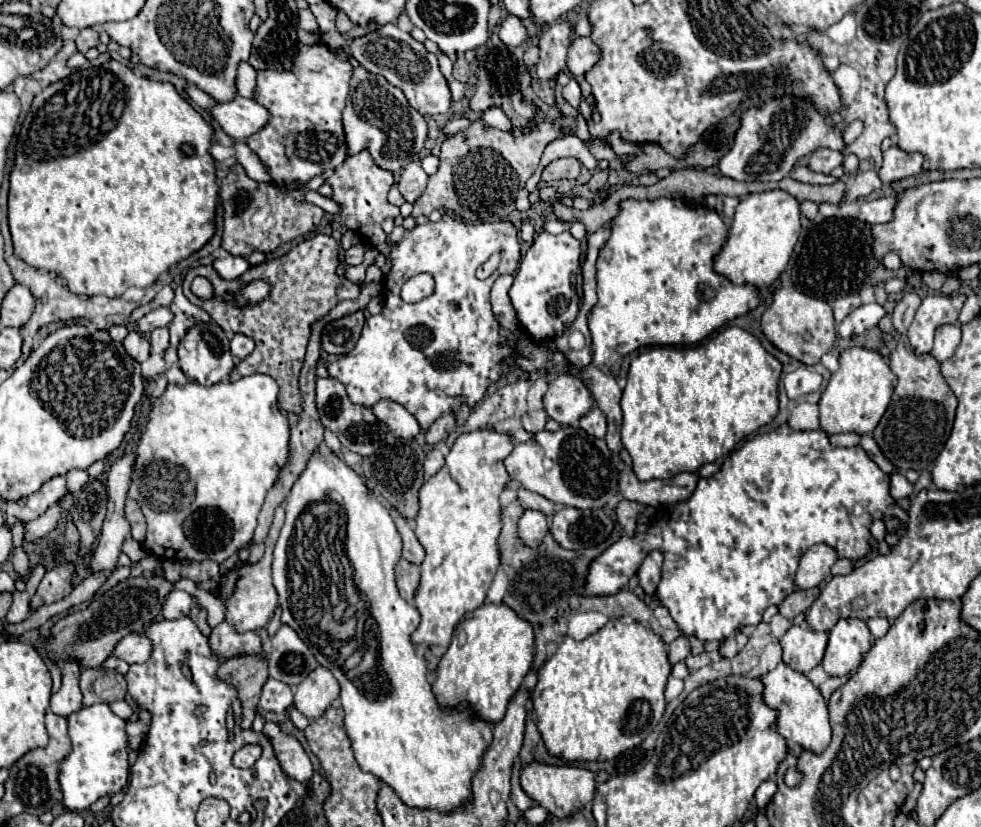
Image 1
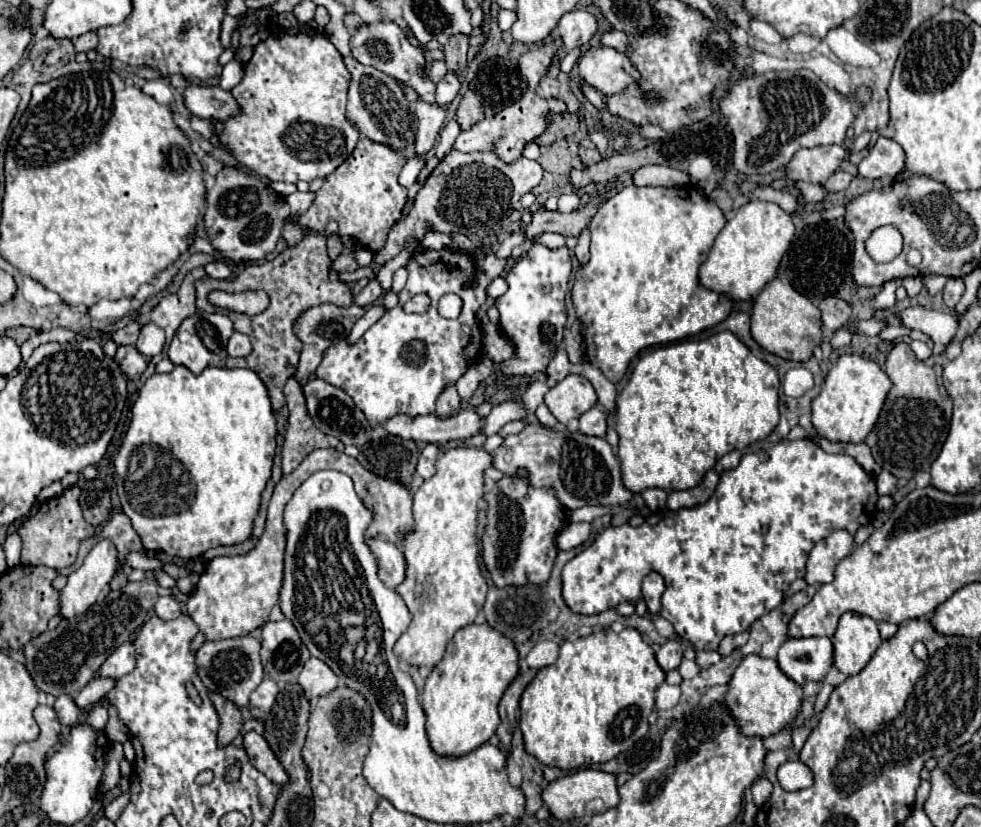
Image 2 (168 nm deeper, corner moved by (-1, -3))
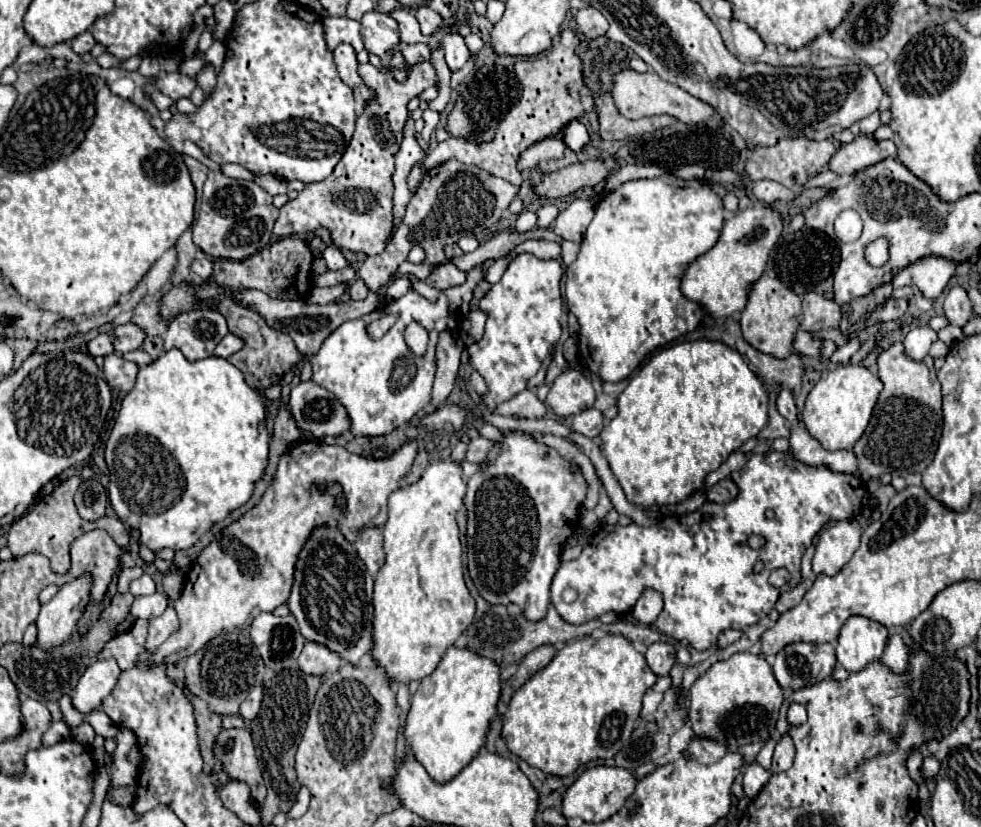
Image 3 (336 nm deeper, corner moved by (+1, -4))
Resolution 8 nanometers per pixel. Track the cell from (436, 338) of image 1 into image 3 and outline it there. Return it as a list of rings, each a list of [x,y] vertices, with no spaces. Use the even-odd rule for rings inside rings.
[[[409,290],[399,300],[387,302],[383,308],[373,310],[361,318],[347,320],[335,332],[331,332],[317,354],[311,356],[311,380],[325,390],[333,392],[337,400],[349,412],[349,422],[353,436],[381,436],[389,434],[395,428],[409,422],[415,414],[429,408],[431,386],[435,376],[435,344],[441,330],[455,330],[457,318],[449,310],[445,294],[439,294],[435,302],[423,298],[415,290]],[[385,314],[397,314],[397,322],[391,330],[379,338],[371,340],[365,326],[373,320],[379,320]],[[409,320],[419,322],[429,332],[429,346],[423,358],[417,358],[409,352],[405,344],[405,328]]]

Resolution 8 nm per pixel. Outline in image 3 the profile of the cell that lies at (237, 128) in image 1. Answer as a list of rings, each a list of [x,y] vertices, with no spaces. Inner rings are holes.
[[[163,72],[155,78],[155,86],[167,94],[171,100],[179,100],[183,96],[191,96],[193,88],[195,88],[195,80],[185,76],[185,74],[179,74],[179,72]]]

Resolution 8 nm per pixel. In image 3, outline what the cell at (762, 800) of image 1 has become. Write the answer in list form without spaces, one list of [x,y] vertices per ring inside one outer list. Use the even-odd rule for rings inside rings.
[[[757,762],[749,764],[747,772],[745,772],[745,778],[743,778],[743,792],[745,792],[745,796],[755,798],[757,792],[767,784],[769,776],[771,776],[771,772],[765,770],[763,766],[759,766]]]

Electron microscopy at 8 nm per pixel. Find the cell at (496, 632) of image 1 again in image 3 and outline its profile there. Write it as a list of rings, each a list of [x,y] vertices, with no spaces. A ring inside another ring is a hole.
[[[451,646],[445,652],[439,666],[419,682],[419,688],[411,698],[411,708],[405,722],[405,740],[415,760],[427,770],[427,774],[437,784],[453,780],[453,776],[457,776],[457,772],[461,772],[461,768],[465,768],[469,760],[473,760],[473,756],[477,756],[477,752],[483,748],[489,720],[497,714],[499,692],[501,692],[499,666],[489,658],[479,658],[467,648],[455,648],[455,646]]]

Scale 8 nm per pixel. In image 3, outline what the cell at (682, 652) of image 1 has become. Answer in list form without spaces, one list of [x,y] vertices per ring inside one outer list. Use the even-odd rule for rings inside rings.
[[[669,642],[651,644],[645,652],[645,660],[657,676],[667,676],[671,666],[675,664],[675,648]]]

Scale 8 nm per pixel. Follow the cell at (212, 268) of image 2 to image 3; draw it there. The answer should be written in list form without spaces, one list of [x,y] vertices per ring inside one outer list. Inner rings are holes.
[[[199,254],[199,256],[191,262],[191,270],[193,270],[197,276],[201,276],[203,280],[207,280],[207,278],[211,276],[211,272],[213,272],[213,262],[211,262],[205,254]]]

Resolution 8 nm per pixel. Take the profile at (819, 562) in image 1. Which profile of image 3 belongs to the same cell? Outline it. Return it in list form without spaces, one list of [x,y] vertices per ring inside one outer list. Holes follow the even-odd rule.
[[[841,520],[833,528],[819,536],[819,544],[813,556],[815,574],[837,574],[859,548],[861,528],[857,520]]]

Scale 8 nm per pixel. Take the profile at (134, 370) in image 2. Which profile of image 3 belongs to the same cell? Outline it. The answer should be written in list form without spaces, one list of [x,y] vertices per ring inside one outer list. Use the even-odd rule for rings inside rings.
[[[109,354],[103,364],[105,382],[113,390],[123,390],[123,392],[129,392],[133,388],[135,378],[137,378],[137,370],[139,370],[139,366],[135,362],[123,360],[121,354]]]

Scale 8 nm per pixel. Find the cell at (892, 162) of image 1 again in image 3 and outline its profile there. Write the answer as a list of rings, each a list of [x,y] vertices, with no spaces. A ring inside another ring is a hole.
[[[857,132],[849,144],[843,144],[829,160],[835,174],[851,176],[885,158],[897,158],[897,146],[891,140],[875,140],[871,134]]]

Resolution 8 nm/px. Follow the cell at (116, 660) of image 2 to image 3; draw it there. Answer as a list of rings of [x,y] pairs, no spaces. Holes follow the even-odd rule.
[[[113,658],[93,662],[83,672],[81,680],[77,682],[77,686],[73,690],[73,696],[71,696],[73,708],[81,714],[89,714],[89,712],[101,708],[103,698],[109,696],[109,692],[115,688],[119,674],[121,674],[121,670]]]

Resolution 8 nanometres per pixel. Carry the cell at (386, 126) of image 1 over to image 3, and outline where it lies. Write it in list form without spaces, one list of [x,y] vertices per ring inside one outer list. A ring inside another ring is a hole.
[[[343,42],[343,44],[339,44],[339,46],[333,50],[333,56],[335,56],[335,64],[337,64],[337,70],[339,70],[341,80],[343,80],[347,86],[359,88],[365,100],[373,98],[373,92],[369,92],[369,88],[363,84],[363,80],[361,80],[359,74],[357,74],[357,58],[355,58],[353,46]]]

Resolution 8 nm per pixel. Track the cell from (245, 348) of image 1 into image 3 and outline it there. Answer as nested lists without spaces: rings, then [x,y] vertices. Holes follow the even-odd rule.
[[[227,334],[227,336],[217,344],[217,348],[215,348],[215,356],[229,358],[229,356],[231,356],[233,352],[237,352],[241,346],[243,346],[243,342],[241,342],[237,336]]]

